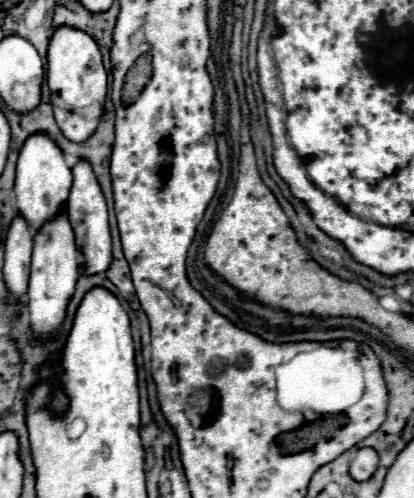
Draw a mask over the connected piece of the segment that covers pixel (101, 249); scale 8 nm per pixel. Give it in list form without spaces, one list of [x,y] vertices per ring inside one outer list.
[[[80,160],[72,168],[74,176],[74,186],[66,204],[66,214],[70,220],[70,226],[74,230],[74,242],[82,260],[82,274],[84,276],[94,276],[102,274],[110,268],[112,264],[112,242],[110,242],[110,228],[108,228],[108,210],[106,210],[106,200],[102,196],[102,190],[98,186],[98,180],[92,172],[92,166],[84,160]]]

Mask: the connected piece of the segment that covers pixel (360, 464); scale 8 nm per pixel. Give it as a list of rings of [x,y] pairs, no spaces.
[[[360,448],[356,458],[350,464],[350,476],[356,482],[364,482],[370,480],[370,476],[376,472],[378,466],[378,454],[374,448]]]

